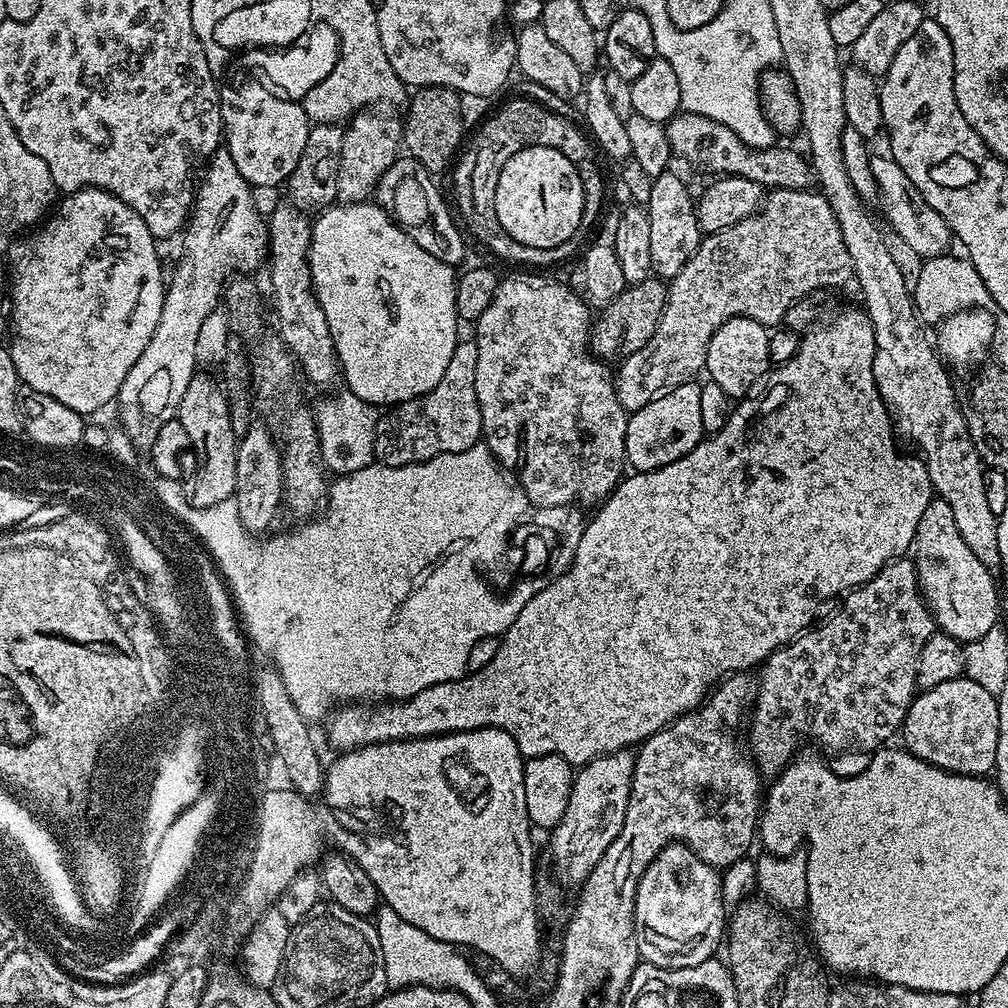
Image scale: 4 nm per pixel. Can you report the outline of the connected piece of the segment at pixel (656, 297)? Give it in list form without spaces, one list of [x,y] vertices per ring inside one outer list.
[[[651,276],[640,283],[627,285],[613,301],[605,305],[595,317],[589,331],[589,347],[592,354],[604,360],[617,356],[625,357],[646,346],[646,342],[657,329],[658,318],[665,308],[667,283],[659,277]]]

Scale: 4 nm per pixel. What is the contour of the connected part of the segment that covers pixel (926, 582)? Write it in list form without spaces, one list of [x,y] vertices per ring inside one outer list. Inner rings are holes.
[[[932,499],[922,518],[918,518],[915,552],[914,563],[920,592],[939,631],[961,642],[973,642],[997,627],[1000,596],[996,593],[993,569],[983,564],[978,554],[974,554],[974,550],[962,542],[962,534],[958,534],[958,526],[954,522],[954,513],[944,500]]]

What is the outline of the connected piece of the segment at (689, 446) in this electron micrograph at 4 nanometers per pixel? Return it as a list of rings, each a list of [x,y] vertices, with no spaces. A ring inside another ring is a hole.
[[[699,383],[683,384],[662,398],[654,398],[642,406],[642,410],[631,413],[626,426],[625,461],[635,471],[653,472],[655,468],[666,466],[670,462],[678,462],[690,450],[694,450],[705,439],[702,426],[701,399]],[[633,464],[633,465],[632,465]]]

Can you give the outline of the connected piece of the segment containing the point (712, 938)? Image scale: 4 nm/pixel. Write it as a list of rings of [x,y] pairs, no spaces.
[[[673,842],[667,844],[666,847],[657,854],[654,862],[650,862],[650,866],[646,866],[646,870],[642,874],[642,878],[638,882],[638,890],[636,891],[636,930],[638,936],[638,950],[640,951],[640,959],[643,963],[653,964],[659,968],[685,968],[686,966],[698,966],[698,962],[706,962],[713,959],[717,955],[716,947],[721,947],[722,941],[726,936],[726,905],[722,895],[722,876],[717,869],[708,865],[705,860],[699,860],[687,844]]]

